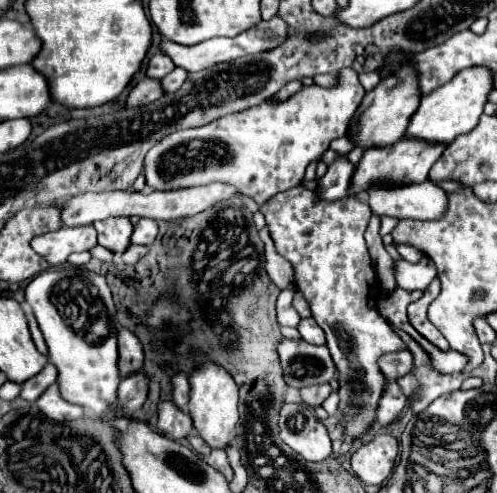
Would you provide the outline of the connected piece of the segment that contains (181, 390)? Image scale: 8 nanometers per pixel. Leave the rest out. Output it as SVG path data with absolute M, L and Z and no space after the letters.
M177 371L173 377L171 377L171 395L173 395L173 401L183 409L187 411L187 401L189 401L189 381L187 381L187 375Z

